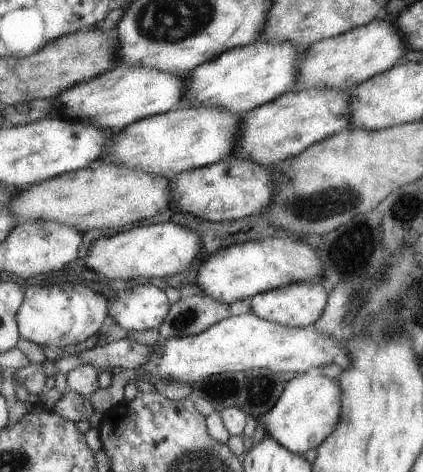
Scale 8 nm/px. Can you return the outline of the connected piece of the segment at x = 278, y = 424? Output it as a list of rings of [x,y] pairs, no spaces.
[[[319,372],[294,375],[275,405],[255,420],[259,420],[275,443],[282,444],[288,451],[303,454],[319,446],[338,425],[342,395],[342,385],[336,379],[324,377]]]

